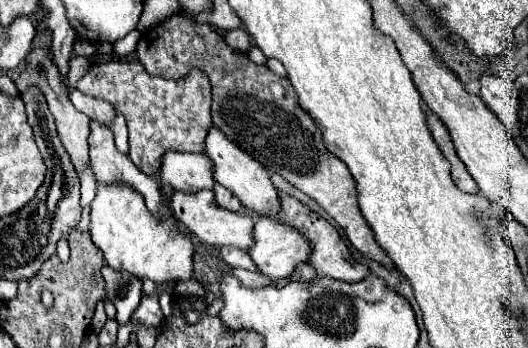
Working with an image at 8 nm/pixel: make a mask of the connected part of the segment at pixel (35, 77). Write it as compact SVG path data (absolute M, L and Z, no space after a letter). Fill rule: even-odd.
M37 31L34 37L34 43L32 43L32 53L28 55L28 71L22 73L16 81L16 87L20 91L24 91L28 85L40 85L40 89L44 89L44 95L46 95L46 101L48 101L48 107L56 119L56 127L58 127L58 135L60 135L60 141L76 169L78 175L82 175L82 171L90 165L90 157L88 157L88 133L90 133L90 119L76 111L74 105L68 101L68 89L66 85L60 81L60 73L52 63L50 59L50 53L48 53L48 47L50 47L50 34L48 31ZM38 66L41 66L38 69Z

